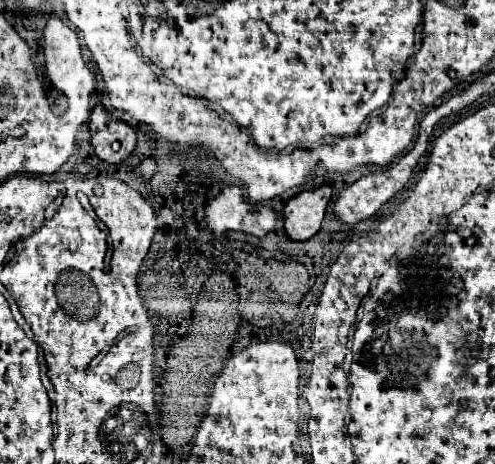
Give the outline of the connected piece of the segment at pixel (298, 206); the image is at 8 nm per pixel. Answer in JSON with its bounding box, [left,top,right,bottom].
[284,185,332,241]

